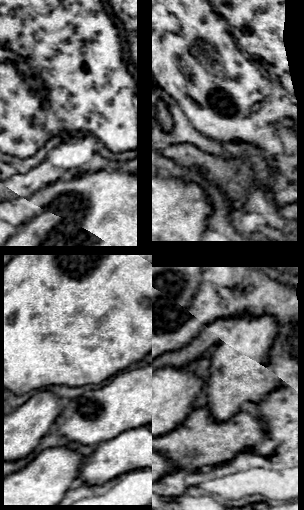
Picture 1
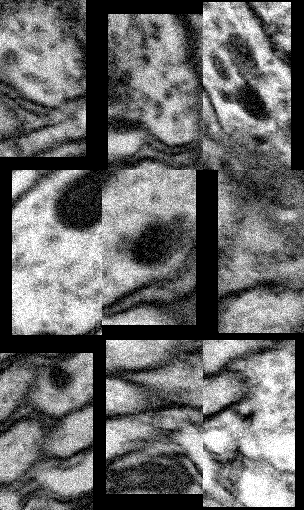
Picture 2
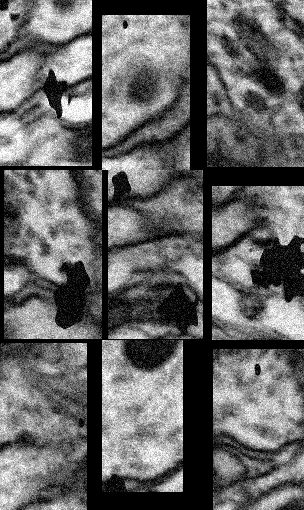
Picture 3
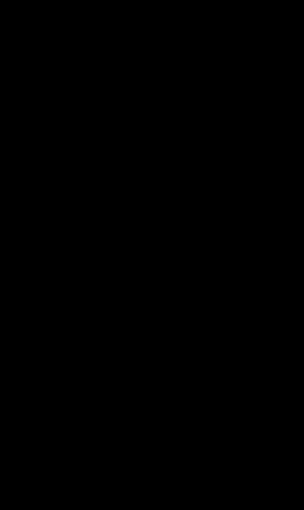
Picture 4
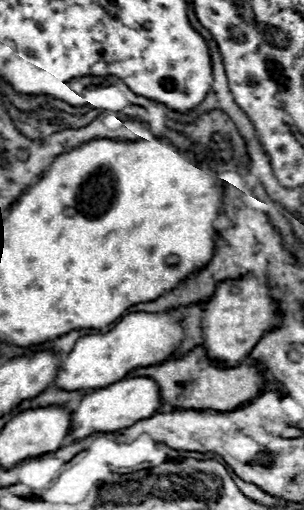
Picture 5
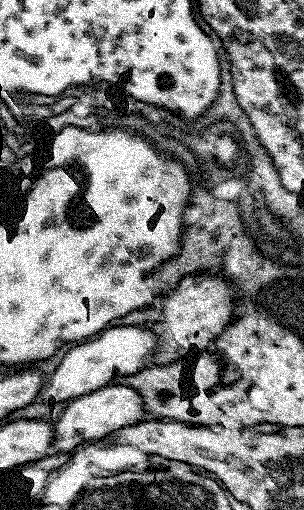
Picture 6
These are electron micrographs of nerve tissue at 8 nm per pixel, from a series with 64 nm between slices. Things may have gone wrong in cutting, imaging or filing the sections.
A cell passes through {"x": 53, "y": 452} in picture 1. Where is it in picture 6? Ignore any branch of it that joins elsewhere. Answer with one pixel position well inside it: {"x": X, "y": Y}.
{"x": 21, "y": 442}

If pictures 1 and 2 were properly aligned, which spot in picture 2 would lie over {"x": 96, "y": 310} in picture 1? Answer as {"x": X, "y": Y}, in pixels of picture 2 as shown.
{"x": 96, "y": 260}

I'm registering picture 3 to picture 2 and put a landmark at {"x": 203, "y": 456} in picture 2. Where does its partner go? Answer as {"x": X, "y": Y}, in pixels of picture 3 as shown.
{"x": 222, "y": 287}

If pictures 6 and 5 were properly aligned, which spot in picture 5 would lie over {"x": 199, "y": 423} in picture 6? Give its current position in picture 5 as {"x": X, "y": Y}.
{"x": 205, "y": 412}

